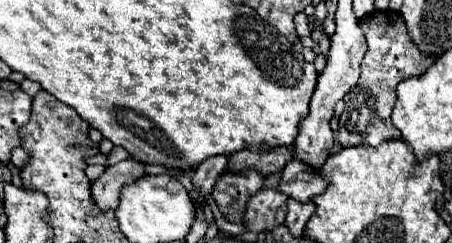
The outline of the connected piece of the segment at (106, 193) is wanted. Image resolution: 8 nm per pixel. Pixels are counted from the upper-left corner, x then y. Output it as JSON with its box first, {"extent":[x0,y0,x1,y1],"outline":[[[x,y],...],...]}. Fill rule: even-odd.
{"extent":[90,159,144,211],"outline":[[[126,159],[120,161],[116,165],[106,167],[106,171],[102,173],[100,179],[92,181],[90,185],[90,195],[94,197],[94,203],[102,209],[102,211],[110,211],[118,207],[118,197],[120,197],[120,189],[124,185],[128,185],[130,181],[136,181],[144,175],[144,163],[136,161],[136,159]]]}

